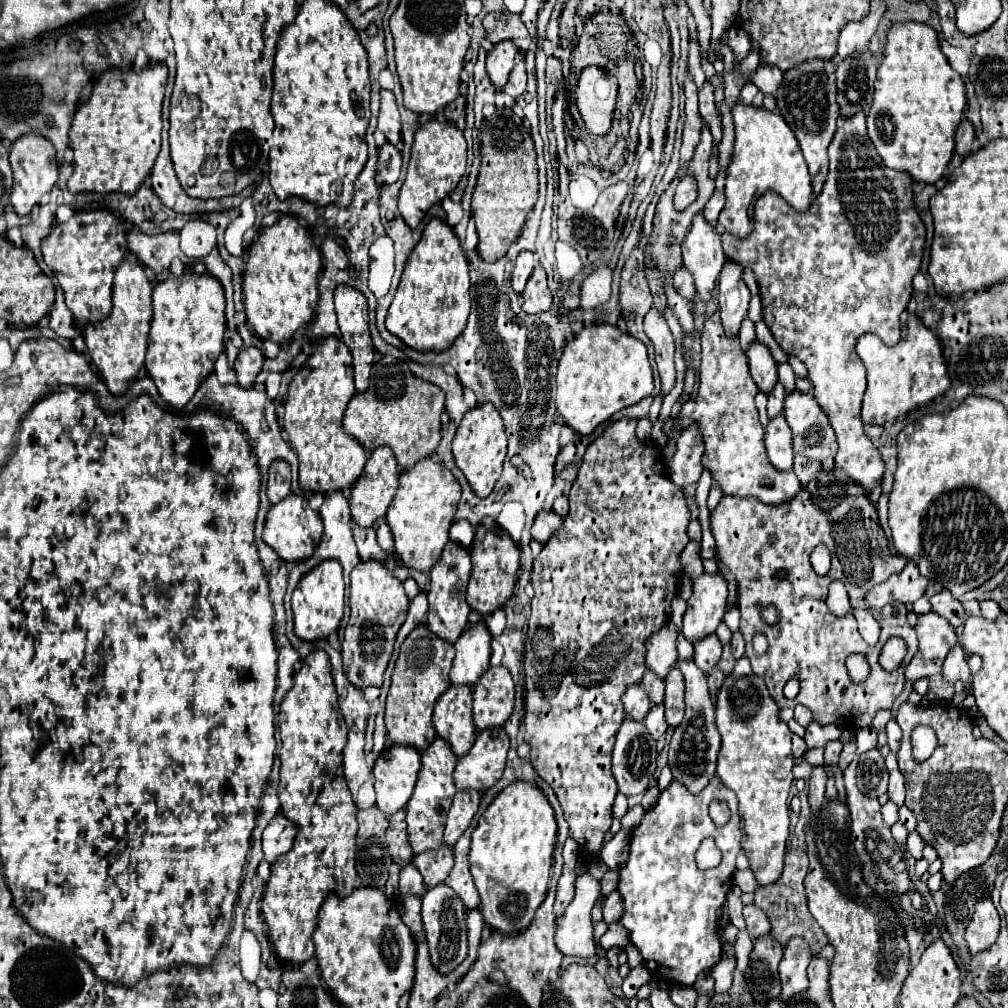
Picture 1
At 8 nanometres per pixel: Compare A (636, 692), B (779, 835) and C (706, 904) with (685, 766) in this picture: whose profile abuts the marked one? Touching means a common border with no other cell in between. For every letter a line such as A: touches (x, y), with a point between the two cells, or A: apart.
A: apart
B: touches (719, 733)
C: touches (689, 790)

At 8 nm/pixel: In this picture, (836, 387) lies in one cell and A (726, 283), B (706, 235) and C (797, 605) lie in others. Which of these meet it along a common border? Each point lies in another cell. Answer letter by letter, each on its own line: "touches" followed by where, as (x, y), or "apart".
A: touches (737, 262)
B: touches (722, 247)
C: touches (851, 478)

